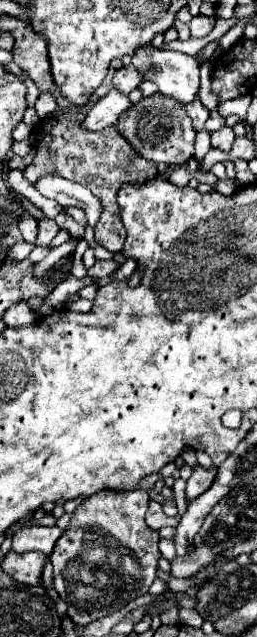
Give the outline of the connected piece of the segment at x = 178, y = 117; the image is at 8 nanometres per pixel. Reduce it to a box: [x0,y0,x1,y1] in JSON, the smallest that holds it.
[115,93,195,165]

